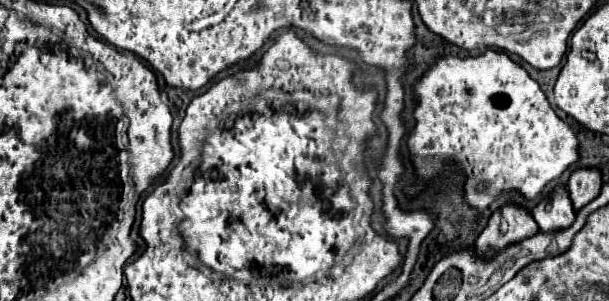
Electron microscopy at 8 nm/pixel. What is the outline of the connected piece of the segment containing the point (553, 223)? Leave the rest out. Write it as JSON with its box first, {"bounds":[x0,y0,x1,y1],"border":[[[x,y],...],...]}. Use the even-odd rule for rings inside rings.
{"bounds":[532,187,574,233],"border":[[[558,187],[556,195],[552,197],[550,211],[546,211],[544,203],[540,203],[532,215],[534,215],[542,233],[548,233],[552,229],[562,231],[562,229],[570,227],[574,221],[574,211],[572,211],[570,201],[568,201],[568,191],[564,187]]]}

